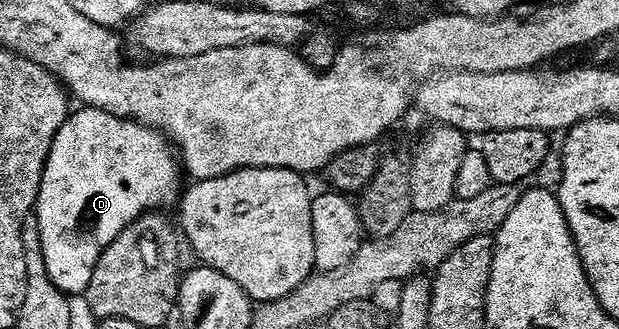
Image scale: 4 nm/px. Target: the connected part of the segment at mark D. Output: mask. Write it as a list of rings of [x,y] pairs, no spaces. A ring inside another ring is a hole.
[[[70,114],[70,115],[67,115],[67,118],[66,118],[66,121],[65,121],[65,122],[64,122],[64,126],[63,126],[63,127],[62,127],[62,129],[61,129],[61,130],[60,130],[60,131],[59,131],[59,132],[58,132],[58,133],[57,133],[57,134],[56,134],[56,138],[55,138],[55,139],[54,139],[54,145],[53,145],[53,146],[52,146],[52,150],[51,150],[51,151],[50,151],[50,157],[49,157],[49,158],[48,158],[48,162],[47,162],[47,163],[46,163],[46,169],[45,169],[45,170],[44,170],[44,174],[43,174],[43,175],[42,175],[42,185],[41,185],[41,186],[40,186],[40,190],[39,190],[39,191],[38,191],[38,202],[37,202],[37,205],[36,205],[36,219],[37,219],[37,221],[38,221],[38,229],[39,229],[39,230],[40,230],[40,242],[41,242],[41,243],[42,243],[42,249],[43,249],[43,250],[44,250],[44,262],[45,262],[45,263],[46,263],[46,265],[47,265],[47,266],[48,266],[48,278],[52,278],[52,282],[53,282],[53,283],[54,283],[54,284],[55,284],[55,286],[57,286],[57,287],[58,287],[58,289],[59,289],[59,290],[61,290],[61,291],[62,291],[62,292],[64,292],[64,293],[66,293],[66,295],[67,295],[67,296],[69,296],[69,297],[71,297],[71,298],[77,298],[77,296],[78,296],[78,297],[81,297],[81,296],[82,296],[82,295],[83,295],[83,294],[85,294],[85,292],[86,292],[86,291],[87,291],[87,290],[88,290],[88,286],[89,286],[89,285],[90,285],[90,283],[91,283],[91,282],[92,282],[92,274],[93,274],[93,273],[94,273],[94,271],[95,271],[95,270],[96,270],[96,266],[97,266],[97,265],[98,265],[98,263],[99,263],[99,262],[100,262],[100,258],[101,258],[101,257],[102,257],[102,255],[103,255],[103,254],[104,254],[104,250],[105,250],[105,249],[106,249],[106,248],[107,248],[107,247],[108,247],[108,246],[112,246],[112,242],[113,242],[113,241],[114,241],[114,239],[116,239],[116,237],[118,237],[118,235],[119,235],[119,234],[121,234],[121,233],[122,233],[122,232],[123,232],[123,231],[124,231],[124,230],[125,230],[125,229],[126,229],[126,228],[127,228],[127,227],[128,227],[128,226],[129,226],[129,224],[135,224],[135,223],[136,223],[136,222],[137,222],[137,221],[138,221],[138,219],[139,219],[139,218],[141,218],[141,216],[145,216],[145,215],[147,215],[147,214],[154,214],[154,213],[157,213],[157,212],[158,212],[158,211],[159,211],[159,209],[162,209],[162,208],[170,208],[170,207],[172,207],[172,206],[173,206],[173,204],[174,204],[174,207],[175,207],[175,205],[177,205],[177,204],[178,204],[178,203],[179,203],[179,200],[180,200],[180,193],[181,193],[181,192],[182,192],[182,191],[183,191],[183,188],[184,188],[184,183],[183,183],[183,184],[182,184],[182,180],[183,180],[183,181],[184,181],[184,172],[183,172],[183,169],[182,169],[182,168],[181,168],[181,167],[180,167],[180,160],[179,160],[179,157],[178,157],[178,156],[177,156],[177,155],[176,155],[176,152],[175,152],[175,149],[174,149],[174,148],[173,148],[173,147],[172,147],[172,145],[171,145],[171,143],[170,143],[170,141],[169,141],[169,140],[167,140],[167,139],[166,139],[166,137],[165,137],[165,136],[163,136],[163,135],[162,135],[162,134],[161,134],[161,133],[159,133],[159,132],[156,132],[156,131],[151,131],[151,132],[150,132],[150,133],[149,133],[149,136],[150,136],[150,144],[149,144],[149,142],[148,142],[148,141],[146,141],[146,140],[145,140],[145,138],[144,138],[144,137],[142,137],[142,136],[141,136],[141,134],[142,134],[142,135],[143,135],[143,133],[142,133],[142,132],[141,132],[141,131],[139,131],[139,129],[138,129],[138,128],[137,128],[137,127],[134,127],[134,126],[130,126],[130,127],[126,127],[126,126],[123,126],[123,125],[122,125],[122,124],[121,124],[121,123],[118,123],[118,122],[115,122],[115,121],[114,121],[114,120],[113,120],[113,119],[110,119],[110,118],[106,118],[106,119],[103,119],[103,121],[104,121],[104,122],[103,122],[103,124],[101,124],[101,122],[100,122],[100,121],[98,121],[98,120],[97,120],[97,118],[98,118],[98,119],[99,119],[99,117],[98,117],[98,116],[97,116],[97,115],[94,115],[94,114],[86,114],[86,115],[90,115],[90,116],[74,116],[74,114]],[[150,164],[158,164],[158,204],[159,204],[159,206],[160,206],[160,207],[162,207],[162,208],[158,208],[158,204],[157,204],[157,202],[156,202],[156,201],[154,201],[154,188],[153,188],[153,184],[154,184],[154,172],[153,172],[153,170],[152,170],[152,169],[150,169]]]

